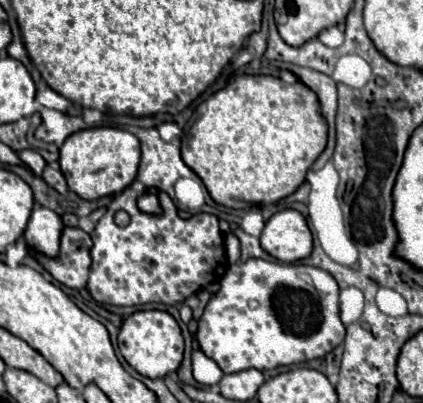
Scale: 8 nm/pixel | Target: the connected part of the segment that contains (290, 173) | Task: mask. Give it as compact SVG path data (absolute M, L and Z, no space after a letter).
M238 75L224 89L204 99L182 135L182 159L202 179L210 197L226 207L270 205L292 195L306 179L308 169L324 151L328 139L328 125L320 113L316 93L304 83L288 85L270 75Z

